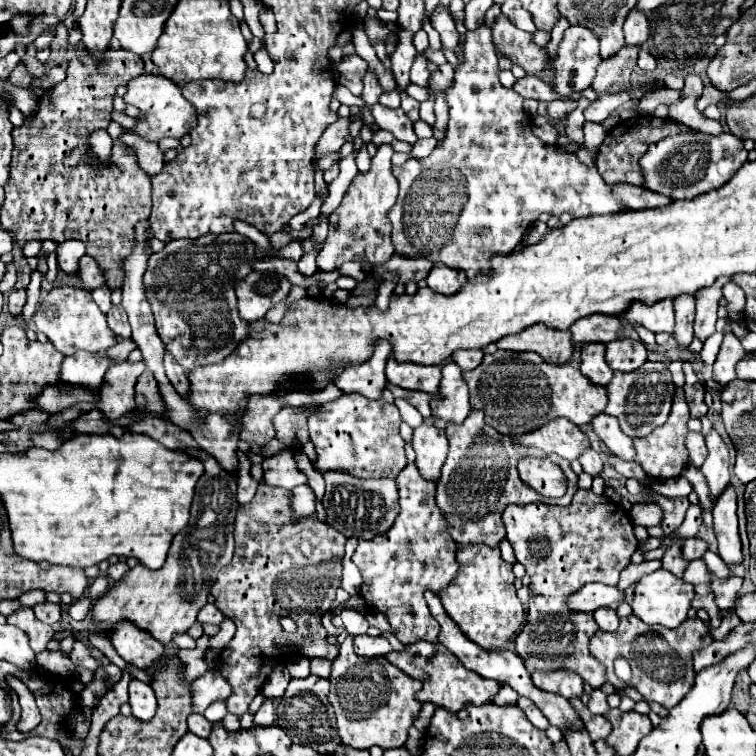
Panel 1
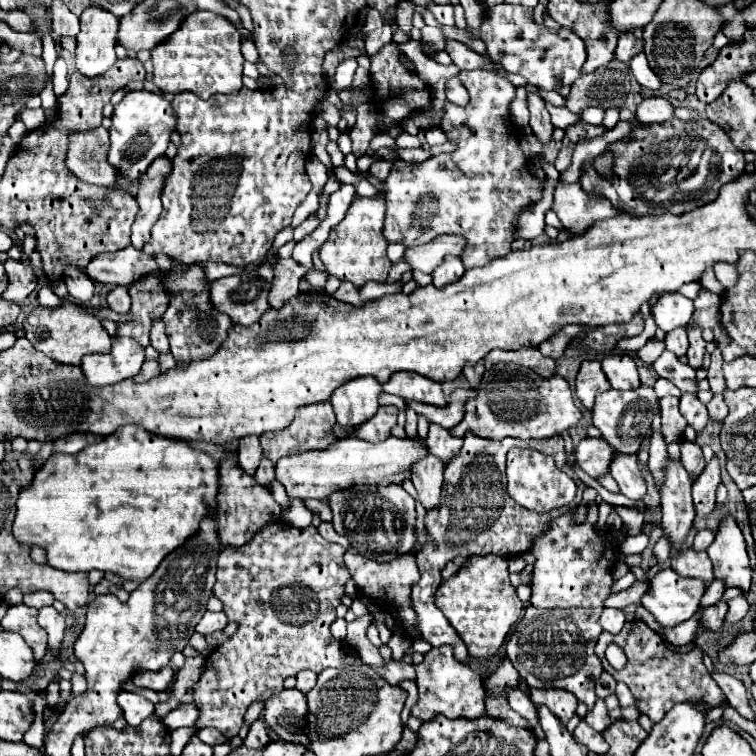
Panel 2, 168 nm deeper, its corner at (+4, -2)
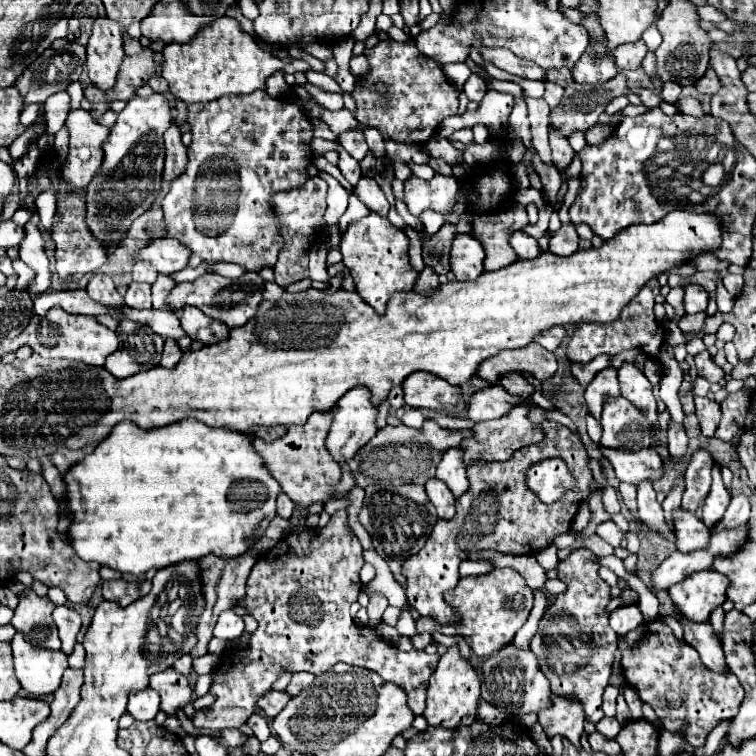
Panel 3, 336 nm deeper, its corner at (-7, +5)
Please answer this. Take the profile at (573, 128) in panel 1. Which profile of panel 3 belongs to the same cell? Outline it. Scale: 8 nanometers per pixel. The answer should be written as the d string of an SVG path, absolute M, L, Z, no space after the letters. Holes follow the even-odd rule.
M545 82L545 94L543 94L545 102L549 104L549 108L555 108L559 106L559 100L563 98L563 88L559 84L553 84L553 82Z

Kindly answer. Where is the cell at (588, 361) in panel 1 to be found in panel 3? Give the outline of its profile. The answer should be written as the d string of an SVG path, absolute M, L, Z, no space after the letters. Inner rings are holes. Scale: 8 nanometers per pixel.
M613 368L601 370L601 372L593 378L593 382L587 386L587 390L585 390L585 400L587 400L589 414L599 420L599 418L601 418L603 404L605 404L609 398L617 398L617 396L619 396L617 370L613 370Z

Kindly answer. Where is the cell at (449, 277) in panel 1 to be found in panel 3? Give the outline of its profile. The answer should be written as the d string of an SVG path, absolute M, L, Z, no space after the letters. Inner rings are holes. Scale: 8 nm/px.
M455 234L451 248L451 272L457 280L475 280L483 272L485 250L479 240L469 234Z

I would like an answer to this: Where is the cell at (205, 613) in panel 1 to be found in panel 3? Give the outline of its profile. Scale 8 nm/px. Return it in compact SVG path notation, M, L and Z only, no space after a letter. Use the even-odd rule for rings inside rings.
M227 612L219 616L219 622L215 626L215 636L221 640L237 640L245 632L243 618L237 616L235 612Z

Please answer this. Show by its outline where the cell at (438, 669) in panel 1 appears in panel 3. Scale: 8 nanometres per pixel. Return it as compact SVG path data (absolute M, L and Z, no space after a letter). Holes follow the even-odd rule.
M451 646L447 650L447 654L441 656L439 666L429 680L427 708L423 712L429 726L443 726L443 728L449 728L449 730L455 730L459 724L471 726L475 722L477 700L481 696L479 684L481 684L479 682L479 672L467 660L461 658L457 646Z

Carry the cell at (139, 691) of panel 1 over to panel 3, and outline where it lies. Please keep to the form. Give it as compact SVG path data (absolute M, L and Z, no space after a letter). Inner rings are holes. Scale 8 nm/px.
M151 688L139 690L129 694L129 706L127 712L135 718L135 720L153 720L159 712L159 694Z

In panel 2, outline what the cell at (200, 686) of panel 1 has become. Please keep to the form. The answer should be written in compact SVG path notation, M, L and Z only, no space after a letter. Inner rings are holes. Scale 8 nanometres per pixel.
M190 703L190 705L180 705L178 709L170 711L170 713L164 717L164 723L168 725L170 731L174 731L174 729L178 729L178 727L190 727L190 725L194 725L196 719L198 719L198 715L200 715L198 705L194 705L194 703Z

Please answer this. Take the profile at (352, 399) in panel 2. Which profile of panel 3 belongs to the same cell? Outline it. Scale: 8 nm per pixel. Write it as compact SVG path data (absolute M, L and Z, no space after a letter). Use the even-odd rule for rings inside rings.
M361 386L353 388L351 394L345 394L339 400L339 406L333 410L333 424L331 424L331 430L327 434L327 444L325 446L327 446L329 454L333 456L333 460L341 466L341 480L335 486L339 496L345 496L349 490L355 488L355 474L349 470L347 460L351 460L357 454L357 450L363 448L375 436L375 432L377 432L375 416L377 416L377 408L371 406L367 390L363 390Z

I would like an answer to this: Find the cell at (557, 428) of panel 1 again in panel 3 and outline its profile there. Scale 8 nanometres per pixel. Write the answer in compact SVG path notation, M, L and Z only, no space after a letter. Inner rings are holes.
M645 448L639 452L629 450L603 450L605 458L613 464L615 474L621 482L639 484L643 480L659 480L663 476L663 460L653 448Z

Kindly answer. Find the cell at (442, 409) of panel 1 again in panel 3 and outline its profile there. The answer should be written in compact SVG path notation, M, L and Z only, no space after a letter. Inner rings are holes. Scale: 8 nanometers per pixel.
M449 448L443 454L443 460L437 466L435 478L445 482L455 498L463 496L469 490L469 482L467 482L467 474L463 470L463 460L461 460L461 450L459 448Z

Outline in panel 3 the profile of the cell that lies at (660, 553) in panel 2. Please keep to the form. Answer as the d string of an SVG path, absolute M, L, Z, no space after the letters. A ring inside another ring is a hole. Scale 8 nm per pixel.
M697 450L689 466L685 470L685 494L683 494L683 508L697 512L697 508L703 504L703 500L709 494L711 488L711 470L713 470L713 458L707 450Z

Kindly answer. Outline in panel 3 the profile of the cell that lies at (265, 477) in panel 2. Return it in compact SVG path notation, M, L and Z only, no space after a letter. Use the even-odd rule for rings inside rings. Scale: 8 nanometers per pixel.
M279 494L279 498L277 498L277 516L281 516L281 518L291 518L291 514L293 514L293 506L291 506L291 500L287 498L287 494Z

